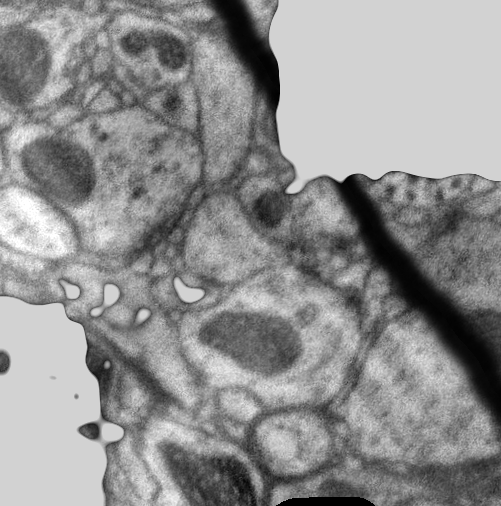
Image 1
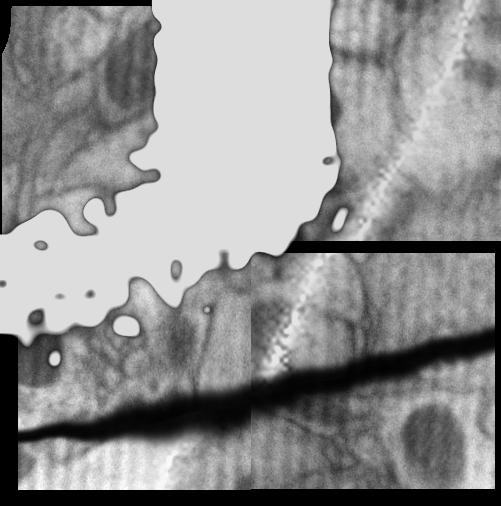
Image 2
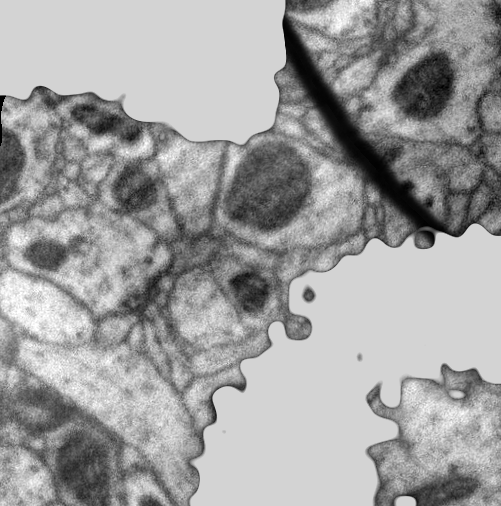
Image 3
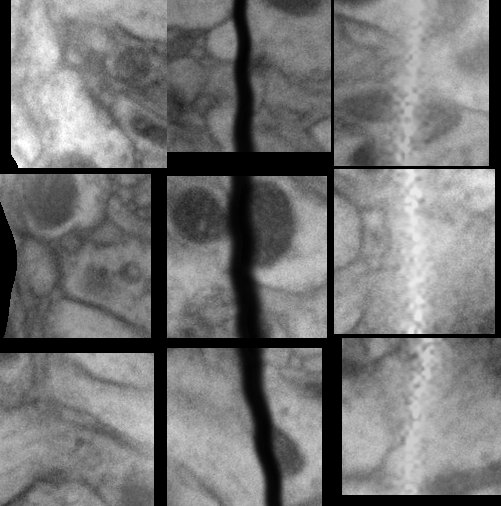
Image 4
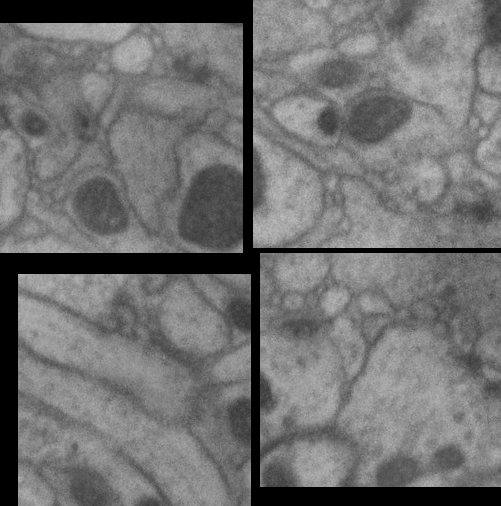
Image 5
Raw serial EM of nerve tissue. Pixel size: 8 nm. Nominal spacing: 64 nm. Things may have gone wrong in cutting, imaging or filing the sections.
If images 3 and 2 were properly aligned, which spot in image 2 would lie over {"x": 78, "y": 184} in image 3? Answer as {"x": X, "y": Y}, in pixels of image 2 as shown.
{"x": 122, "y": 344}

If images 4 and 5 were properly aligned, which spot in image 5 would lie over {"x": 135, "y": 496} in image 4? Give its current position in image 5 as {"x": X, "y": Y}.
{"x": 78, "y": 477}

